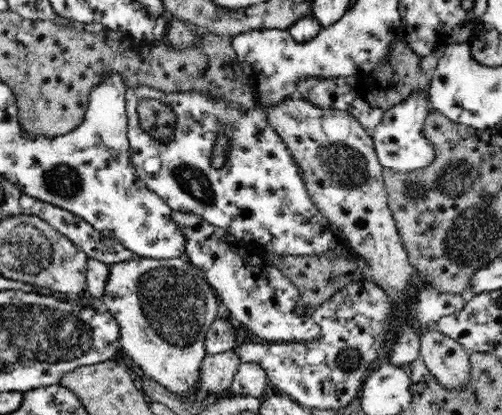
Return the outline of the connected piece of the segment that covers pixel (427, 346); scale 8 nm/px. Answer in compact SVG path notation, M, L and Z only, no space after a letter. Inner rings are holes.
M422 329L420 356L429 371L446 387L461 387L468 381L469 352L452 337L433 330Z

